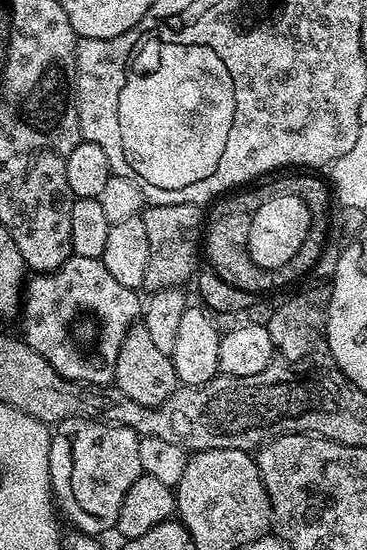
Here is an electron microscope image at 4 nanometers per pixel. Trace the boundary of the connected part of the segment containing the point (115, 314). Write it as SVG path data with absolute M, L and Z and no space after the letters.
M73 254L59 269L51 271L50 274L34 273L32 277L28 279L25 287L25 297L23 299L23 317L20 319L20 322L22 321L21 326L25 329L23 340L31 348L35 348L35 352L39 352L39 356L43 356L47 360L47 364L51 364L51 368L55 368L55 372L59 372L59 376L63 376L72 382L90 384L93 386L108 386L113 382L115 360L119 356L119 348L123 344L125 337L129 334L129 331L134 329L136 322L133 321L135 321L136 318L138 321L143 314L142 299L140 302L137 297L139 297L138 291L119 284L119 280L115 280L115 276L111 276L111 272L107 272L107 268L102 264L99 258L88 258L87 256Z

